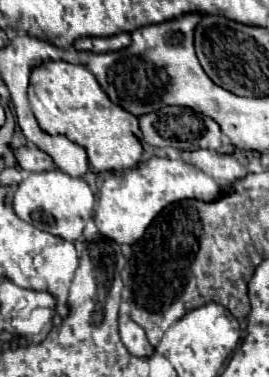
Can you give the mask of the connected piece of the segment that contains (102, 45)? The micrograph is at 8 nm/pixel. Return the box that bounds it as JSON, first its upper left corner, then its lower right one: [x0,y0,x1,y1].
[74,32,130,52]

